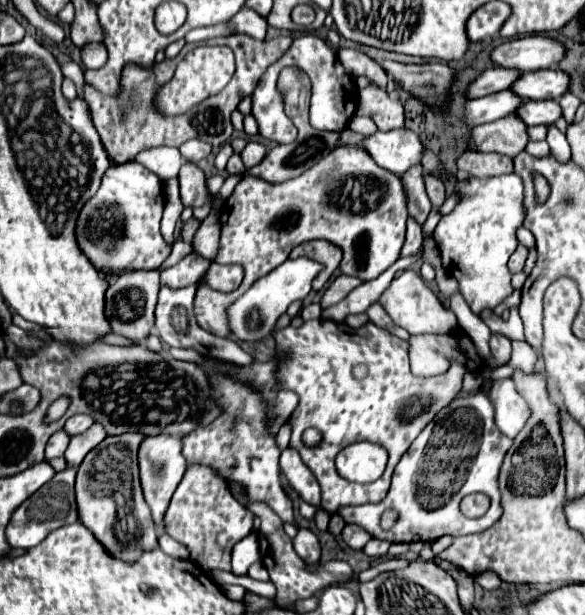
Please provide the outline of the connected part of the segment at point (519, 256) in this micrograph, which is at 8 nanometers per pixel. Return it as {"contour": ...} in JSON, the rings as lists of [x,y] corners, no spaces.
{"contour":[[[518,245],[518,247],[516,247],[516,251],[514,251],[514,253],[512,253],[512,257],[510,257],[510,263],[508,263],[510,273],[518,273],[518,271],[522,271],[526,257],[528,257],[526,247],[524,247],[524,245]]]}

